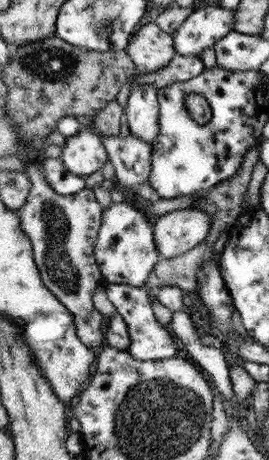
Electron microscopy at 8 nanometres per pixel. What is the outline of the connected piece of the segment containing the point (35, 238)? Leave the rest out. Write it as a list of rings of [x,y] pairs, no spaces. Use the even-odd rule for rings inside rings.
[[[43,153],[30,157],[25,174],[31,181],[31,191],[25,205],[17,211],[19,225],[32,243],[33,257],[45,287],[73,314],[76,332],[83,345],[94,349],[105,342],[104,326],[107,317],[93,303],[95,289],[101,289],[107,281],[95,261],[95,242],[103,220],[103,208],[95,199],[93,190],[83,188],[73,195],[59,195],[42,177]],[[34,157],[34,159],[33,159]]]

